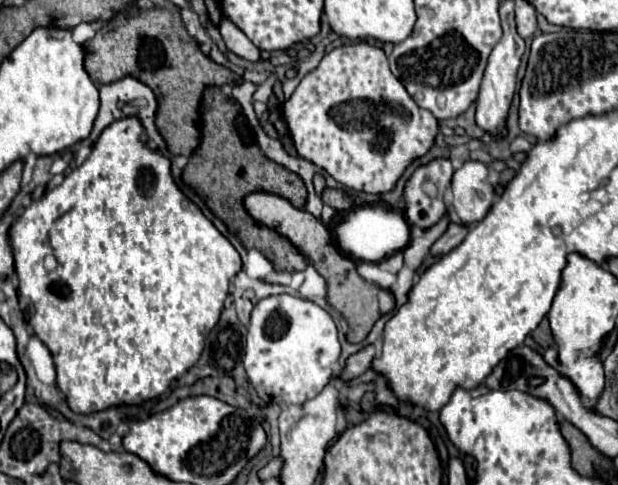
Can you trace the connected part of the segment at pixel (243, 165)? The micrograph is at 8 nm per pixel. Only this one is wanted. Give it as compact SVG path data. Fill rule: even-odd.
M219 87L205 89L203 103L201 103L203 139L201 139L201 145L195 149L197 155L193 155L193 163L189 163L185 167L183 179L189 187L193 187L197 191L197 195L201 195L205 199L207 207L219 219L223 219L227 223L229 231L235 233L247 249L261 251L279 271L289 271L289 273L303 271L309 267L309 261L301 251L295 249L295 245L287 237L273 235L273 231L271 233L269 231L255 233L253 217L243 207L243 199L253 191L267 191L267 193L281 195L281 197L289 199L291 203L307 203L305 183L297 173L293 173L293 171L285 169L283 165L265 157L257 145L255 145L255 149L243 145L243 141L235 129L237 111L241 111L241 105L235 99L229 99L227 95L223 95Z

